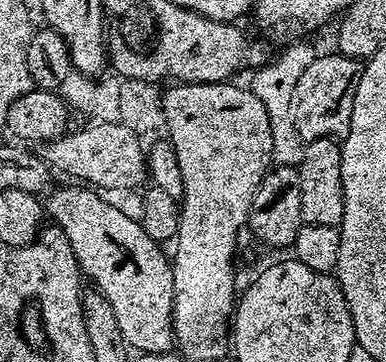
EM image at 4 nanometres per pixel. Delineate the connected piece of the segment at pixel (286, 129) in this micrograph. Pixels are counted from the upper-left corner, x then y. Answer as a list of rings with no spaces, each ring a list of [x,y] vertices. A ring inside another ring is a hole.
[[[294,43],[286,47],[282,52],[275,54],[270,62],[257,68],[249,76],[248,86],[256,97],[260,97],[260,105],[268,109],[268,121],[272,125],[272,149],[274,150],[273,162],[277,166],[295,167],[302,160],[302,148],[304,146],[300,133],[296,133],[296,121],[292,121],[292,92],[304,74],[304,69],[312,65],[316,58],[316,50],[310,43]]]

